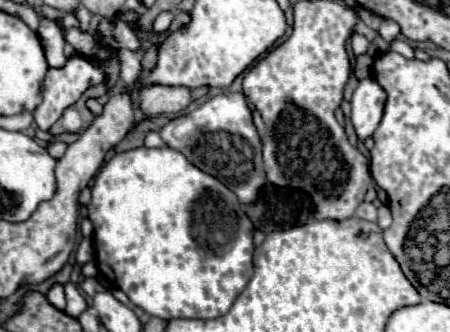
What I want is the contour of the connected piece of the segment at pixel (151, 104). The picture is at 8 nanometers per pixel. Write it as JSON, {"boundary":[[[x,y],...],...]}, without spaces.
{"boundary":[[[152,85],[142,89],[140,93],[140,109],[148,115],[162,115],[162,113],[180,113],[190,105],[190,89],[186,87],[160,87]]]}

